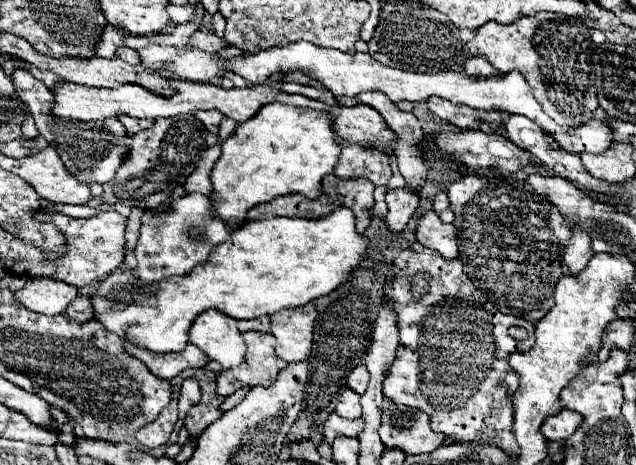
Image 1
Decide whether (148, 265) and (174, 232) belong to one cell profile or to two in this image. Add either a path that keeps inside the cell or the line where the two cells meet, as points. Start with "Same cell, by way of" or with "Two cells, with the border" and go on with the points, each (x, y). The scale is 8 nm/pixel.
Same cell, by way of (158, 261)

